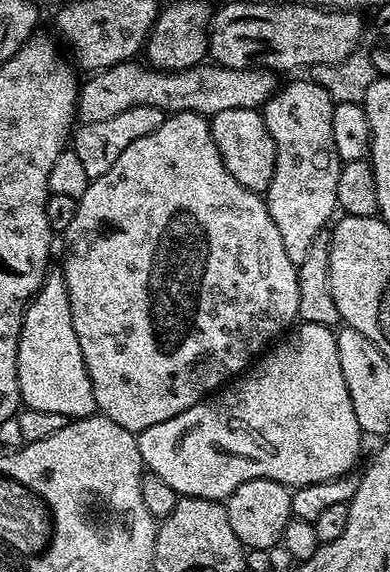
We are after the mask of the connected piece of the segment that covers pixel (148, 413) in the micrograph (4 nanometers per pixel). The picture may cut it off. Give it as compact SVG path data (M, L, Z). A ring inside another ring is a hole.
M173 113L165 116L158 131L134 139L118 159L102 175L91 178L86 191L76 202L74 223L66 234L68 250L64 253L62 272L66 279L66 291L70 299L70 315L74 319L74 335L78 335L78 347L82 347L82 359L94 387L97 410L110 418L118 427L139 434L154 423L162 423L197 401L217 392L225 383L243 374L283 334L293 328L299 318L297 265L286 255L282 247L282 235L270 219L268 202L263 196L238 183L222 163L222 155L212 138L209 118L202 113Z

